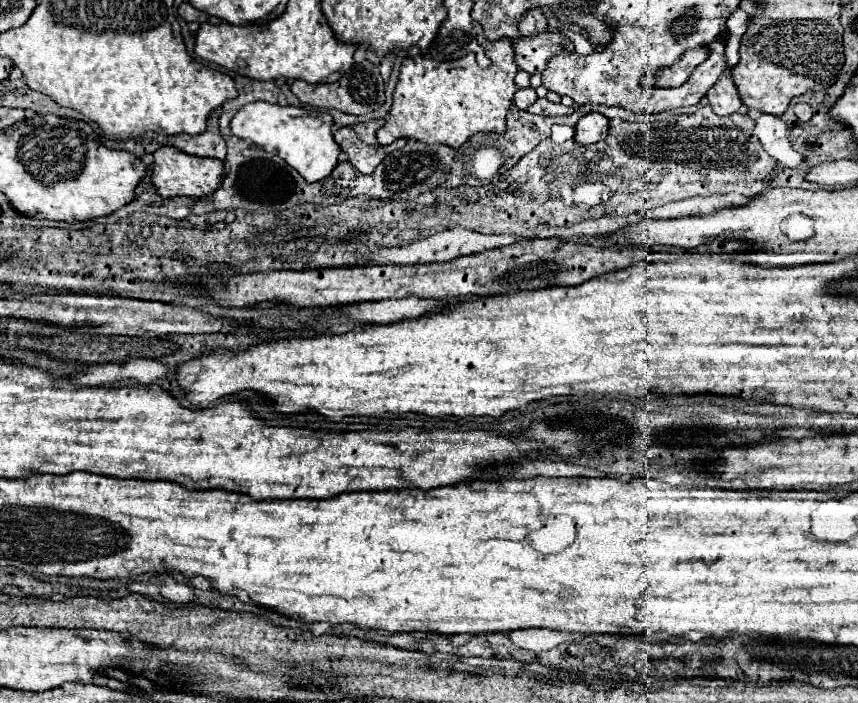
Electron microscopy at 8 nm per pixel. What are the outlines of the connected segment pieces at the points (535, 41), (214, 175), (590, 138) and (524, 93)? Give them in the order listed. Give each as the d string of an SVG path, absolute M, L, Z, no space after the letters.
M544 31L532 37L520 37L514 43L514 51L516 51L516 65L522 71L530 75L534 73L542 75L552 57L574 53L574 45L568 41L568 37L564 37L558 31Z
M160 147L154 153L154 171L152 171L152 183L158 191L158 195L170 199L178 195L186 197L204 197L216 187L220 187L222 177L224 177L224 163L218 159L202 159L202 157L192 157L182 153L180 149L174 147Z
M596 111L588 113L576 123L574 139L582 145L598 143L606 139L606 135L608 135L608 117L604 117L602 113L596 113Z
M532 87L520 89L520 91L516 91L516 95L514 95L514 105L516 105L518 109L528 109L534 101L536 101L536 91L534 91Z

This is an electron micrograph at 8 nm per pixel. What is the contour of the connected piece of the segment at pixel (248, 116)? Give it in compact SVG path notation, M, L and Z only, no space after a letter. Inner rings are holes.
M264 101L244 105L232 119L232 133L240 139L246 139L268 153L282 157L292 169L296 169L308 183L320 181L332 173L338 163L340 147L332 137L332 115L322 113L318 117L306 115L302 107L282 107Z

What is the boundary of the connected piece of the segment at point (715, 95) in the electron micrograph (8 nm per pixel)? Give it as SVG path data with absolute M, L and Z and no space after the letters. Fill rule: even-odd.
M718 83L714 85L714 91L708 91L706 97L716 115L732 115L742 107L738 91L718 91Z

